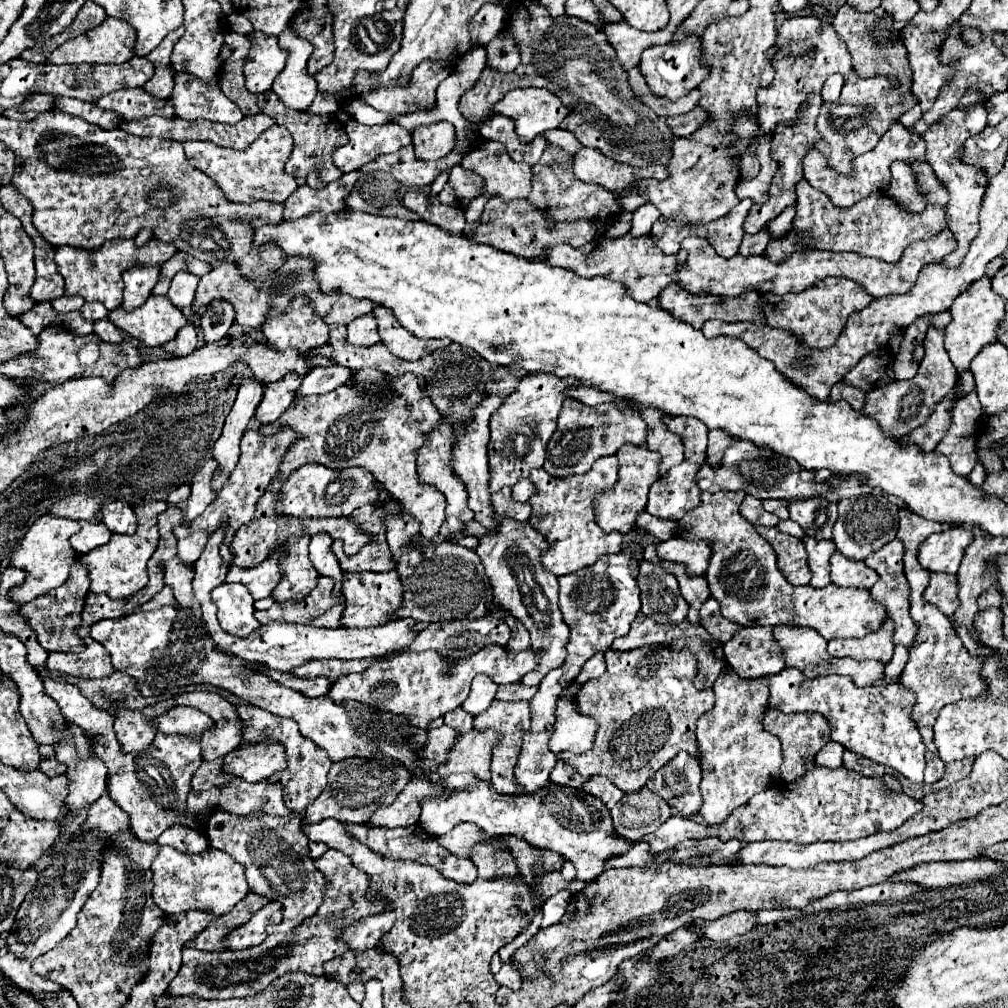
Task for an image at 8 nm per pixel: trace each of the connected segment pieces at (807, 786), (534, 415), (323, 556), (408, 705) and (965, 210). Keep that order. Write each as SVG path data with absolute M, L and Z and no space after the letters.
M813 767L799 783L785 783L755 794L715 827L673 813L653 835L645 835L641 841L651 843L651 851L665 851L677 847L685 839L705 837L719 837L721 841L781 839L791 843L853 841L877 831L891 831L905 823L917 811L921 811L921 803L917 799L911 799L905 793L899 795L885 791L877 777L865 777L845 767Z
M529 373L521 379L519 387L501 403L491 415L491 441L489 441L489 471L491 493L513 487L519 479L529 477L531 467L541 467L545 461L545 445L557 427L557 415L565 399L563 391L569 385L579 385L575 379L557 379L549 373Z
M318 533L311 539L309 545L309 558L313 567L319 571L319 575L333 577L337 581L337 592L334 595L342 594L343 573L337 561L337 557L331 553L331 543L333 539L326 533Z
M495 643L485 645L477 653L463 659L449 659L431 649L421 653L401 651L397 655L373 661L373 665L363 673L349 673L343 679L337 679L329 689L329 697L337 705L343 705L347 701L359 701L363 705L373 707L375 711L405 715L411 721L411 725L425 729L435 717L441 717L447 711L457 709L467 699L469 687L475 675L485 673L497 685L519 683L523 675L537 669L541 655L543 655L543 649L509 651L507 647L495 645Z
M975 105L975 107L969 107L969 109L949 111L939 123L935 123L935 127L925 131L925 135L923 135L923 139L927 141L927 163L933 167L937 179L949 191L949 203L947 203L945 211L947 211L949 229L953 231L953 235L957 239L957 249L943 259L943 263L947 261L949 265L959 265L961 263L963 255L967 253L967 247L969 247L971 239L979 231L977 215L979 215L981 197L983 197L983 191L985 191L985 185L987 185L987 175L981 167L967 165L957 153L959 153L959 147L965 143L965 139L979 133L985 125L987 125L985 107Z

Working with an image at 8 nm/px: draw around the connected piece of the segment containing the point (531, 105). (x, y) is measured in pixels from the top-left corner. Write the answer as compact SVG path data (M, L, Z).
M513 89L495 105L495 113L511 117L517 123L519 141L527 143L535 135L559 127L569 109L547 89Z

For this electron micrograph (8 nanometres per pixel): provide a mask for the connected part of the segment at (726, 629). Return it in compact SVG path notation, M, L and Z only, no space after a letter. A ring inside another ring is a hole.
M709 597L709 599L705 601L705 605L703 605L701 611L699 611L699 617L701 617L701 625L703 625L717 641L721 641L721 643L727 643L729 639L733 639L735 633L739 633L739 631L743 629L743 625L731 623L729 619L725 619L725 617L721 615L719 603L717 603L713 597Z

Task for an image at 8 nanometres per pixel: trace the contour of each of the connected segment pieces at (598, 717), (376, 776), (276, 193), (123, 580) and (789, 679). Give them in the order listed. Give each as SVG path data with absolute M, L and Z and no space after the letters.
M639 647L633 651L609 649L605 653L605 661L605 673L583 683L577 693L577 711L599 723L593 747L587 753L559 751L557 759L561 759L563 763L571 763L571 767L575 767L585 777L603 775L625 793L645 787L653 773L667 761L671 761L679 751L687 751L691 757L699 759L699 747L695 743L695 723L699 715L703 715L703 711L709 711L713 707L715 697L711 695L711 689L699 691L693 687L693 679L697 675L695 657L685 651L667 651L667 647Z
M353 757L339 763L333 763L329 769L329 787L315 799L315 803L307 809L305 819L311 819L311 823L327 817L335 817L339 821L347 823L367 823L371 813L379 807L391 805L399 791L413 779L413 773L393 759L363 759Z
M273 125L267 131L263 131L259 139L255 139L255 143L251 143L251 147L243 151L231 151L211 141L183 141L183 147L189 163L195 169L209 175L223 191L223 195L231 201L237 203L251 203L257 199L285 201L297 187L293 177L283 171L283 163L287 161L287 155L293 149L293 138L281 125Z
M147 501L137 505L135 515L137 515L137 531L131 537L125 535L111 535L111 541L105 543L103 547L97 547L95 551L85 555L85 565L89 569L91 577L91 589L89 593L105 593L111 599L127 599L139 589L145 587L147 583L147 561L155 553L159 533L157 533L157 515L165 509L167 505L163 501Z
M783 669L777 675L769 675L769 693L771 707L783 713L817 711L827 719L833 741L881 765L893 767L911 783L923 783L925 745L915 723L911 721L913 695L911 691L899 687L899 681L887 683L883 679L871 687L859 689L843 675L807 679L797 669Z

